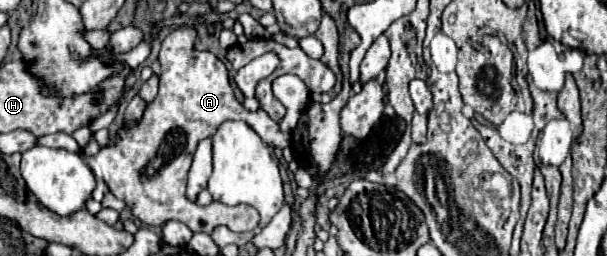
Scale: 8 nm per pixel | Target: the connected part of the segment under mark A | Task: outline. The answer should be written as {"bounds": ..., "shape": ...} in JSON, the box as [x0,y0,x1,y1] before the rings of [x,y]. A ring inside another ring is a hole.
{"bounds":[88,29,290,233],"shape":[[[176,29],[160,49],[160,91],[154,101],[144,109],[144,115],[130,127],[120,127],[110,145],[88,159],[92,169],[102,169],[102,179],[108,189],[126,203],[136,219],[150,227],[162,227],[166,221],[176,219],[186,223],[194,233],[212,233],[214,227],[226,225],[230,231],[252,231],[260,217],[250,205],[228,207],[224,203],[210,203],[198,207],[186,197],[186,175],[192,163],[192,151],[198,141],[212,137],[224,121],[240,119],[248,123],[258,137],[270,147],[288,147],[290,135],[278,129],[278,123],[268,117],[264,109],[248,111],[236,101],[226,65],[208,51],[194,51],[194,29]]]}

